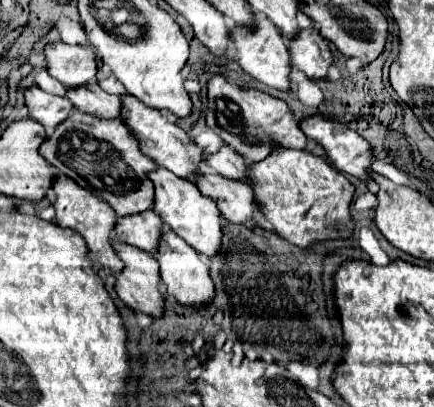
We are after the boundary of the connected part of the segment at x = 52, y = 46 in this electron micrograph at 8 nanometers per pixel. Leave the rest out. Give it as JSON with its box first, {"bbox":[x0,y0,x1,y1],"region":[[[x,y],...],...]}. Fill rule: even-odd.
{"bbox":[46,41,96,89],"region":[[[62,41],[46,43],[48,73],[58,79],[64,87],[74,89],[86,85],[96,75],[96,55],[90,47],[68,45]]]}

